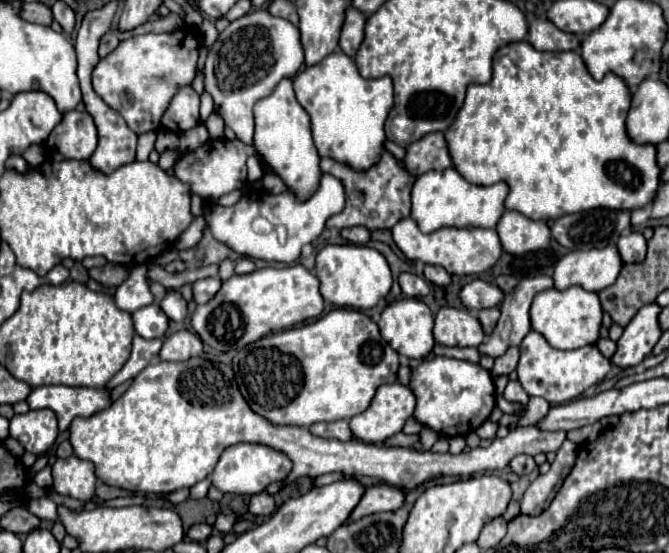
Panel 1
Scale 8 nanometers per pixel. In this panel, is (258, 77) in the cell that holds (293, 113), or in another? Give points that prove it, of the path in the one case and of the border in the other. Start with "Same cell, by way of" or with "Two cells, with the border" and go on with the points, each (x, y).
Two cells, with the border (251, 145), (254, 139), (255, 122), (253, 109), (255, 103), (259, 99), (270, 95), (273, 89), (285, 77), (292, 78)

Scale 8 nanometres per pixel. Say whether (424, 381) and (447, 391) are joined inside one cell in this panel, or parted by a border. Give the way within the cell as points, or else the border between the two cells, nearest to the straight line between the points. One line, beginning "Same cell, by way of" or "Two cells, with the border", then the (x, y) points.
Same cell, by way of (436, 380)

